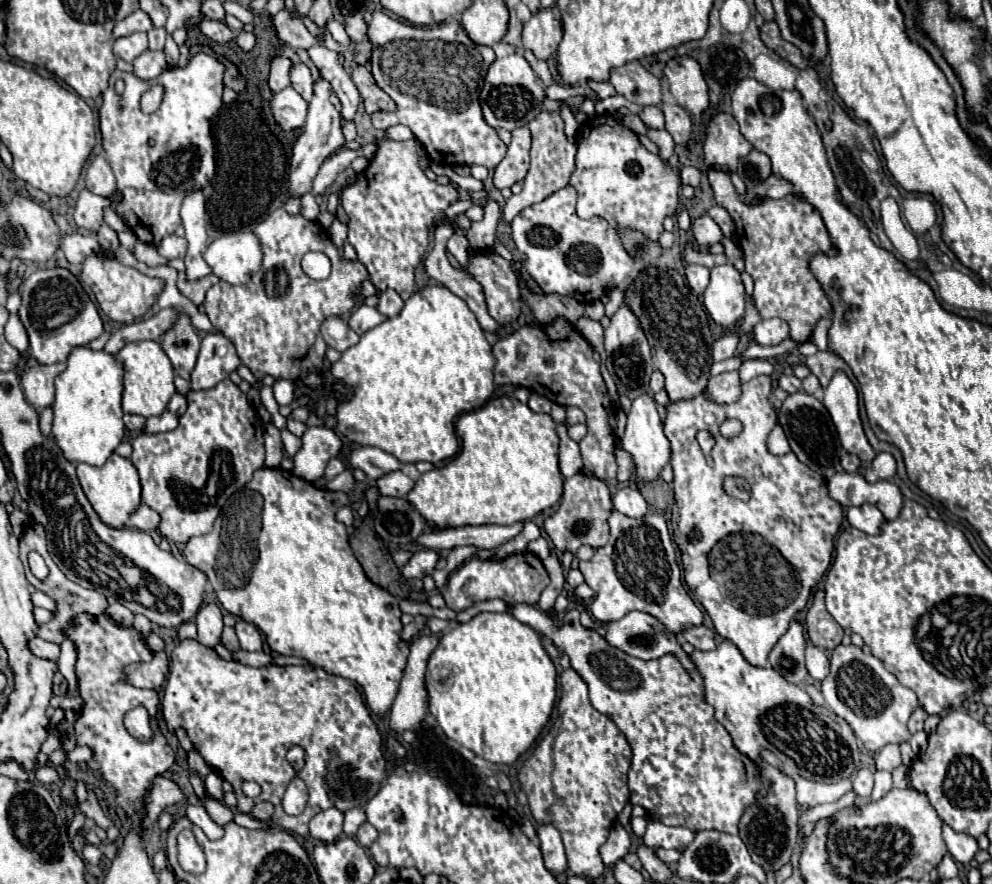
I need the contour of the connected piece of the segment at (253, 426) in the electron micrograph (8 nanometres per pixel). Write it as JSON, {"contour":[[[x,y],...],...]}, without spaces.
{"contour":[[[224,379],[210,391],[190,389],[186,397],[188,409],[180,417],[180,425],[174,431],[150,435],[140,433],[132,439],[132,463],[140,473],[142,503],[160,515],[160,533],[176,545],[186,543],[190,537],[210,533],[218,511],[228,501],[228,497],[244,487],[256,469],[264,467],[264,427],[238,385],[234,385],[230,379]]]}

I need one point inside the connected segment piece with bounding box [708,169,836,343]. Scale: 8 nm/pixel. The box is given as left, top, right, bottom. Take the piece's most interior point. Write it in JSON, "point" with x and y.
{"point":[779,237]}

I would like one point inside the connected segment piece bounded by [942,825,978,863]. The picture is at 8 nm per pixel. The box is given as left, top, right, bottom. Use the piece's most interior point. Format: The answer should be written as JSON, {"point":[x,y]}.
{"point":[962,847]}

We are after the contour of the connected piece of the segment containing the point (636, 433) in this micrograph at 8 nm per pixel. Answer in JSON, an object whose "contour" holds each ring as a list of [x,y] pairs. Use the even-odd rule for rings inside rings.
{"contour":[[[642,395],[638,399],[632,401],[632,409],[628,415],[628,425],[626,425],[626,433],[622,437],[622,449],[626,453],[630,453],[634,465],[636,465],[636,475],[638,479],[642,479],[644,483],[656,481],[662,473],[662,467],[670,463],[672,459],[672,449],[670,443],[662,431],[662,419],[656,411],[656,403],[650,395]]]}

